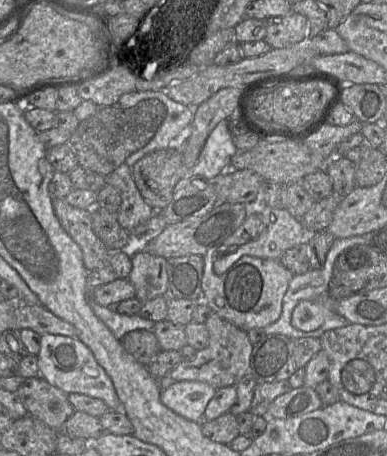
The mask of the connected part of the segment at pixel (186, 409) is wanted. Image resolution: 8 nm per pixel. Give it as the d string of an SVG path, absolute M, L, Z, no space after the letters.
M176 381L161 390L160 400L176 414L193 422L204 420L204 411L216 389L200 381Z

